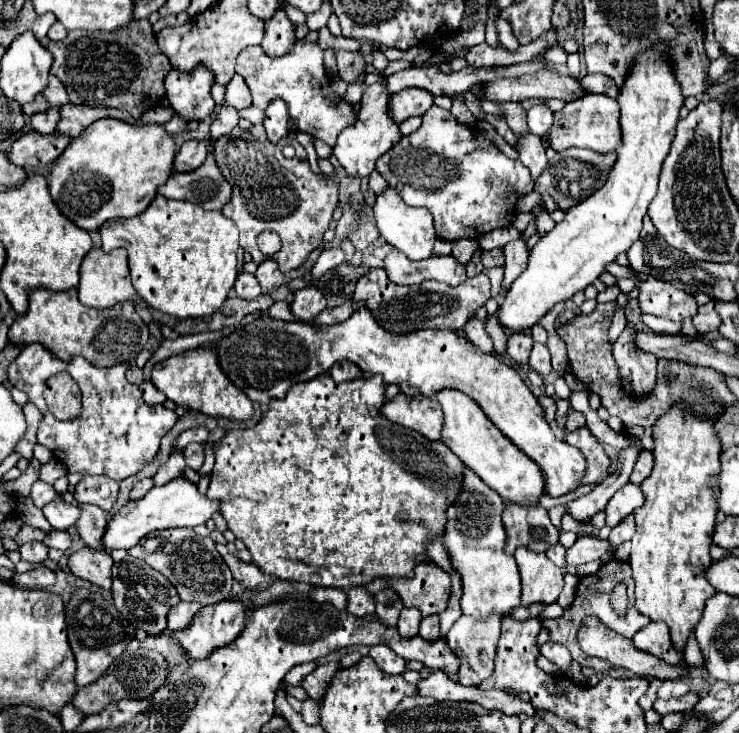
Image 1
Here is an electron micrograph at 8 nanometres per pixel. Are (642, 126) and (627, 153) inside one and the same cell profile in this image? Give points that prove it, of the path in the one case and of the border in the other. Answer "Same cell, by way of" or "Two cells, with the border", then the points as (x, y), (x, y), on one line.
Same cell, by way of (635, 139)

